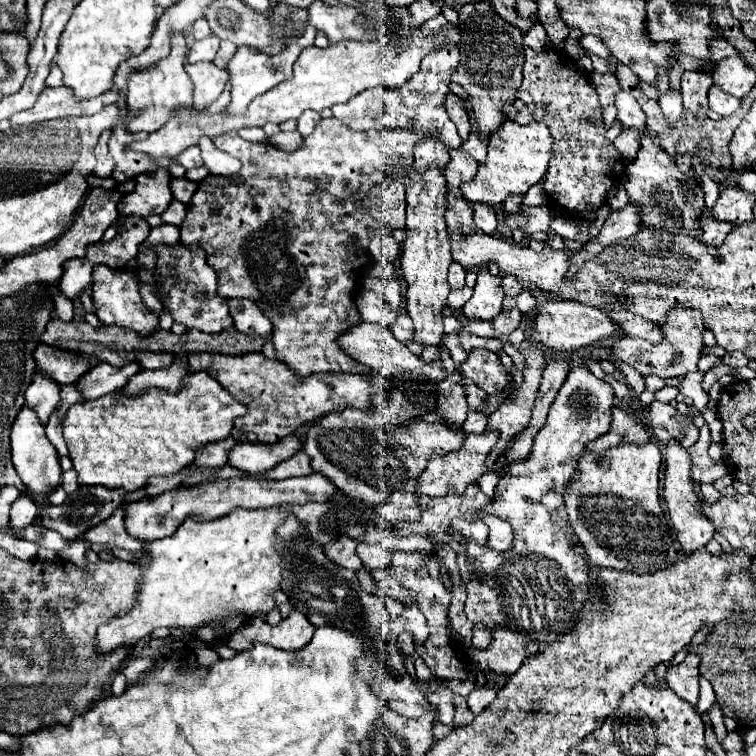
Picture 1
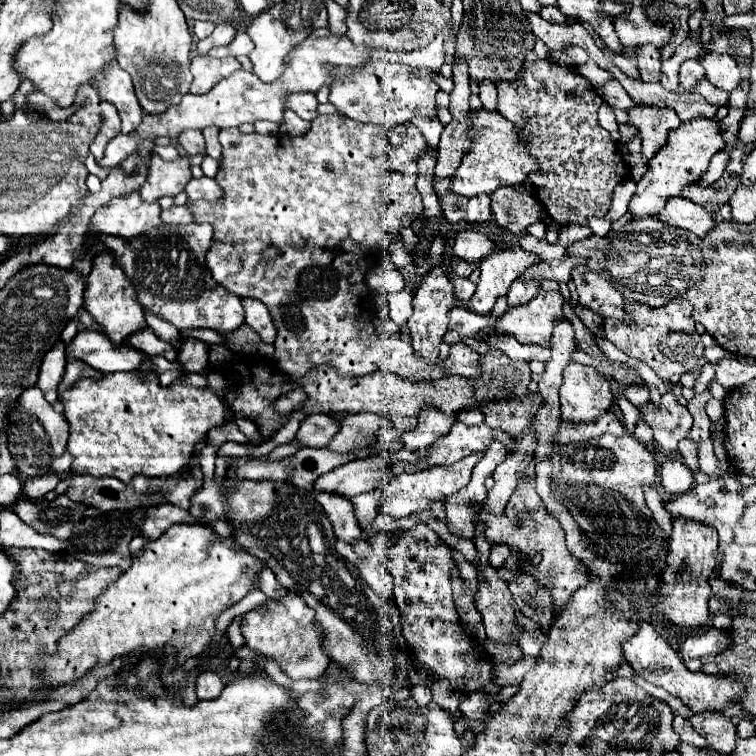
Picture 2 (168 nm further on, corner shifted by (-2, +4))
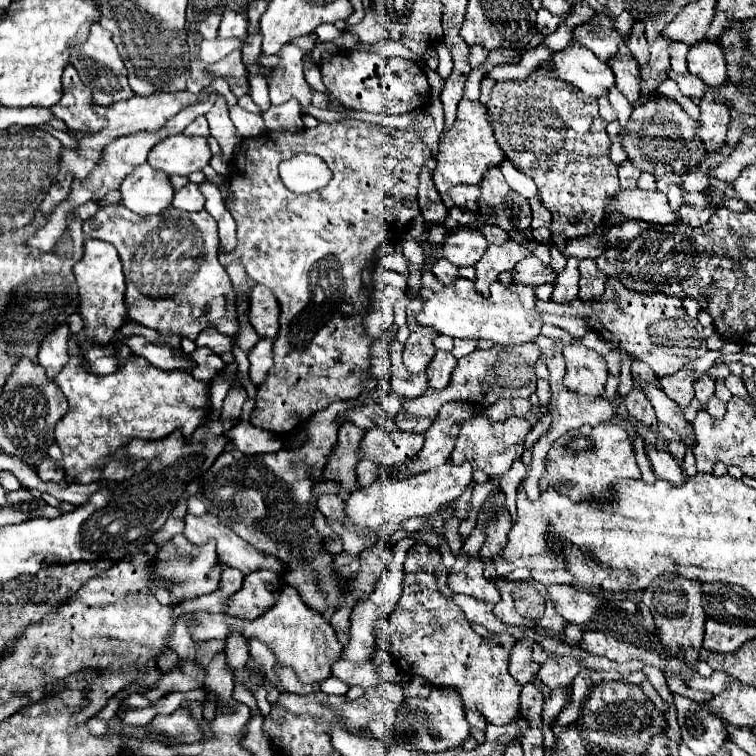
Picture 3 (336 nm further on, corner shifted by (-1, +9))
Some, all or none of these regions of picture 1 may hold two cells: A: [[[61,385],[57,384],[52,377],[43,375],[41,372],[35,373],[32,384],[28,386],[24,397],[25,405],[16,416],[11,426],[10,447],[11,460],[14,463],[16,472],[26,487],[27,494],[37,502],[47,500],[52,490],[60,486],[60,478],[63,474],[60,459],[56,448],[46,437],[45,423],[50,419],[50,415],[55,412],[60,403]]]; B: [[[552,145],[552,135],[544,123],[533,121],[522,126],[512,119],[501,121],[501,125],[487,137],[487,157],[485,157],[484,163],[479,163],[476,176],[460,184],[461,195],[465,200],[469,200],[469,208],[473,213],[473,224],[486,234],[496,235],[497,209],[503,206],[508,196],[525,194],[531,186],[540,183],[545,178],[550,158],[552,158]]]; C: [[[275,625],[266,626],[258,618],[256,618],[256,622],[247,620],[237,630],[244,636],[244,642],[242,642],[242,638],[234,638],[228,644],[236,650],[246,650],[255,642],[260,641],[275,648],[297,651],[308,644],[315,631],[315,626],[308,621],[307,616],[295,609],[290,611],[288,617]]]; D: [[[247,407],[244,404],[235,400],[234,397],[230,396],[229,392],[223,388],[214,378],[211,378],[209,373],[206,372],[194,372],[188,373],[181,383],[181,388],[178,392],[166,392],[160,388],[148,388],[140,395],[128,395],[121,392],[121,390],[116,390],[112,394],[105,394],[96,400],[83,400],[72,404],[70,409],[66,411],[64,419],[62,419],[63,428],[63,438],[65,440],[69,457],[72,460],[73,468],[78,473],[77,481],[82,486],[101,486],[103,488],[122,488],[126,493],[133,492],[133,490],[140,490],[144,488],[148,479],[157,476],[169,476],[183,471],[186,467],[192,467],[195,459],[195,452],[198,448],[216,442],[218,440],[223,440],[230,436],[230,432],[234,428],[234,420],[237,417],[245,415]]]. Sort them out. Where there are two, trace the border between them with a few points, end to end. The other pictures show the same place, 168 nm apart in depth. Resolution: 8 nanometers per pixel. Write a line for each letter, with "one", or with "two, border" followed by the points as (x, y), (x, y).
A: two, border (24, 405), (31, 407), (44, 423)
B: two, border (469, 202), (479, 201), (487, 203), (496, 209)
C: one
D: one

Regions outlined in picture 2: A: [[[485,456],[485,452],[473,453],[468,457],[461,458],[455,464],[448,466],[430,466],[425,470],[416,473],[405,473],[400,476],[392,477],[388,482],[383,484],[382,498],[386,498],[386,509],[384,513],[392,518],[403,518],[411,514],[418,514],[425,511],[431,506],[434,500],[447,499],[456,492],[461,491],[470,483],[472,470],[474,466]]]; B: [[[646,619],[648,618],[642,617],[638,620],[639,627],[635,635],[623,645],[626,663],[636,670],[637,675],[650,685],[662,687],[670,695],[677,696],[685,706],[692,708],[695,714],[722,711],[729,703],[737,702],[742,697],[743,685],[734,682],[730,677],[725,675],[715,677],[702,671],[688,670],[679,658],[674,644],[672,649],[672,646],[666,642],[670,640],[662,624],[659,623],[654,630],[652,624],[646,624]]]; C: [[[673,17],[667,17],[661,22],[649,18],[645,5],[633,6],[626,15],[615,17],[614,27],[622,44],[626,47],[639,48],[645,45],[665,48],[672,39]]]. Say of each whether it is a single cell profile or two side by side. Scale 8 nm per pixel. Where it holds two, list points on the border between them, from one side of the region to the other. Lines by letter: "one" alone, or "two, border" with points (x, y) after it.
A: one
B: one
C: one

